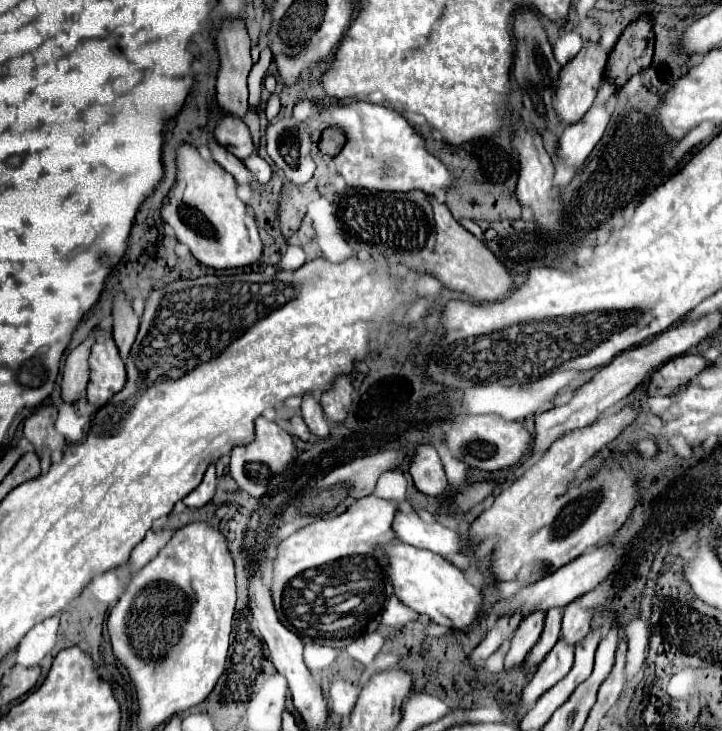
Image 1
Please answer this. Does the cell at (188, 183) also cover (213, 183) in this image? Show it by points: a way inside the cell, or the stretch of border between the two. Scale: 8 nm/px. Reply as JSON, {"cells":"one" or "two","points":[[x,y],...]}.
{"cells":"one","points":[[201,185]]}

